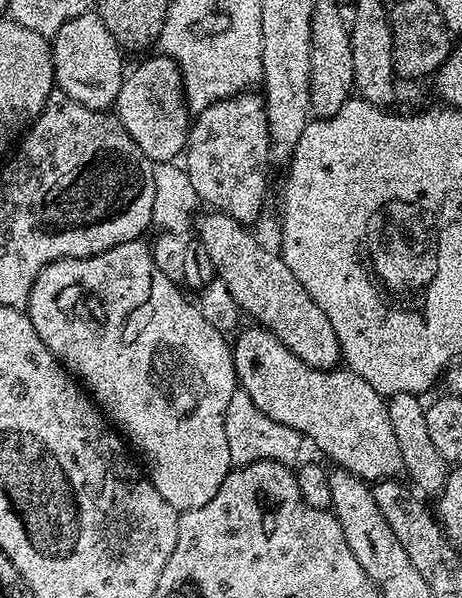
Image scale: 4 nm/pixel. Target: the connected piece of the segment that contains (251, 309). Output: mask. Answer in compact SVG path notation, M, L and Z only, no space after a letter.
M206 211L206 216L198 215L195 220L196 239L207 250L217 271L216 277L223 280L240 311L250 316L250 321L266 328L295 358L307 362L312 368L333 370L342 363L341 343L335 338L335 328L319 310L319 302L303 290L299 278L287 270L287 262L273 249L264 248L250 229L231 218L225 212Z

